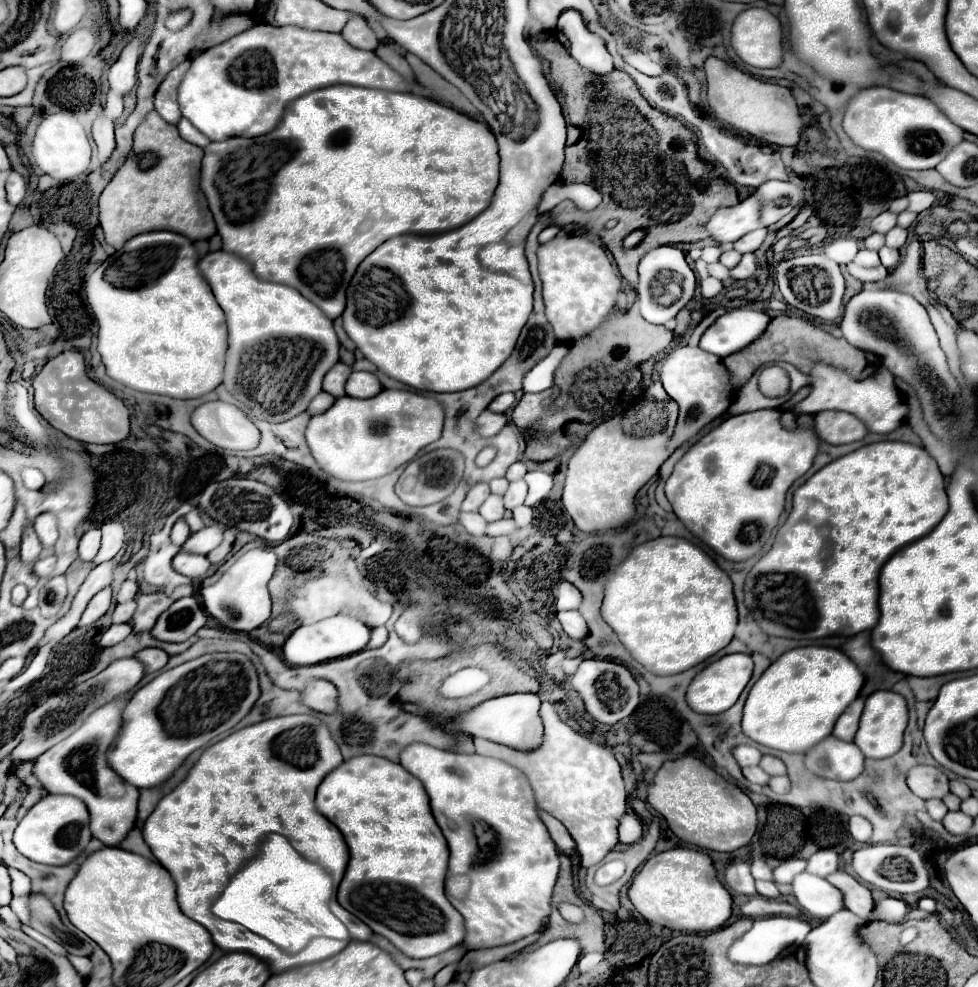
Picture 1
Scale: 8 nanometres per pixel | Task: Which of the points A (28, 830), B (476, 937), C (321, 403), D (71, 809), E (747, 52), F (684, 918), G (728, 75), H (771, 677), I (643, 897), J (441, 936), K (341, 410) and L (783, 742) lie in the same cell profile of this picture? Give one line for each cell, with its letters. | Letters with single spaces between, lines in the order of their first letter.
A D
B
C
E
F I
G
H L
J
K

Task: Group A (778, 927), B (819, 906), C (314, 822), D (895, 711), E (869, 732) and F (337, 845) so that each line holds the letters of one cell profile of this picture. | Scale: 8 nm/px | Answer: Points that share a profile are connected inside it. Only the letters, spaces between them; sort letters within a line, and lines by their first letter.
A
B
C F
D E

